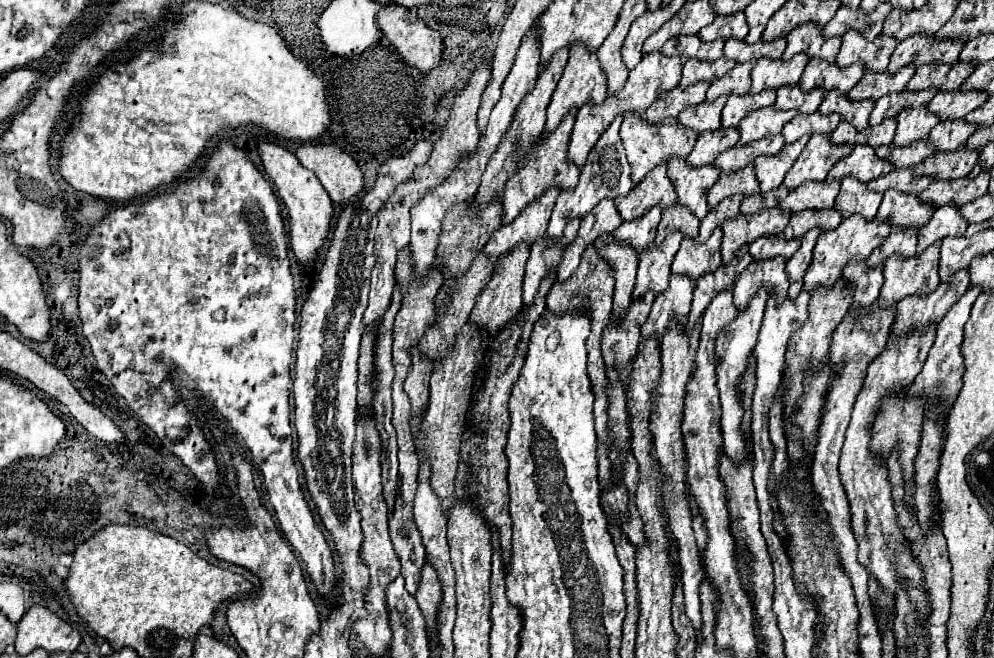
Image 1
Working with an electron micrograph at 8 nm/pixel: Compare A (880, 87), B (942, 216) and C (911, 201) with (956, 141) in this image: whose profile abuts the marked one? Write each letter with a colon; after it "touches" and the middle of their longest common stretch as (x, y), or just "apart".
A: apart
B: apart
C: apart

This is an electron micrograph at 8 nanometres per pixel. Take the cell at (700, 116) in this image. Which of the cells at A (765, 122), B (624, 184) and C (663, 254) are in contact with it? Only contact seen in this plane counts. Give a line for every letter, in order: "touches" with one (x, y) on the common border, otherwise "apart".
A: apart
B: apart
C: apart

